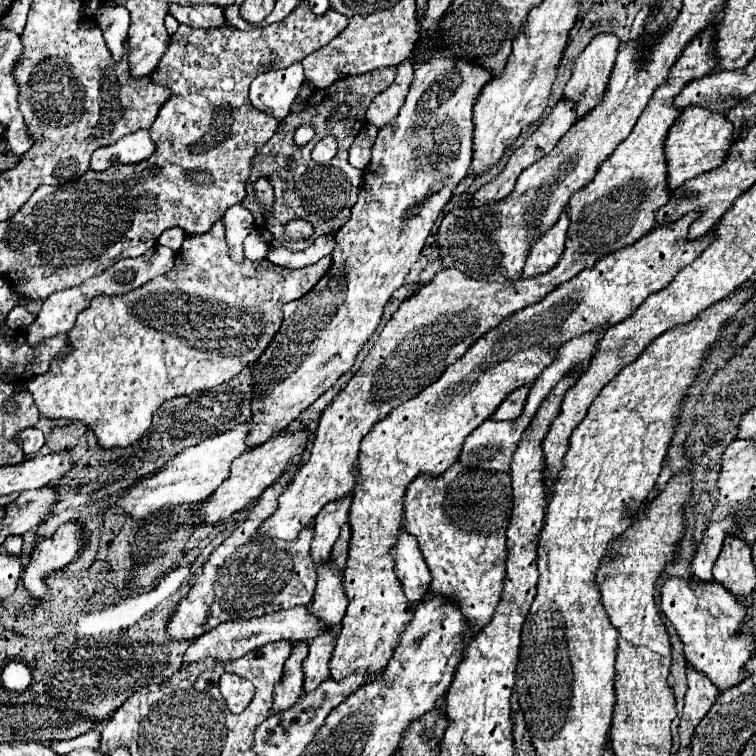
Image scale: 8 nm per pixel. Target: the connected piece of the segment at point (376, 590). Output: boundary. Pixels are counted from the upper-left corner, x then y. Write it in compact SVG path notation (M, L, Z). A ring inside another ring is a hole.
M683 215L683 219L677 219L675 223L663 223L657 229L651 229L647 235L643 235L639 241L633 245L627 245L615 253L609 253L601 257L591 269L581 271L567 283L559 285L547 297L531 307L525 307L511 317L507 317L499 327L489 331L459 359L459 363L453 363L447 367L447 371L437 379L433 385L423 389L419 395L413 399L401 403L395 407L385 419L375 423L375 427L363 437L361 441L361 451L359 451L359 471L355 479L355 489L353 489L353 503L349 511L349 525L351 525L351 545L349 545L349 559L347 567L343 571L343 585L345 593L349 599L347 613L341 623L341 633L337 637L337 645L333 651L333 657L329 661L329 671L331 679L341 681L347 675L355 673L357 669L367 669L371 677L377 677L387 661L391 659L399 635L403 633L403 627L411 621L413 607L407 601L401 583L395 575L395 561L391 559L391 547L397 543L399 527L403 521L403 495L407 485L415 479L415 475L429 473L433 477L441 475L445 469L449 469L467 439L467 435L477 429L485 419L495 413L499 403L509 395L509 391L515 391L523 385L535 383L535 379L543 373L547 365L551 365L557 357L557 351L563 343L567 343L573 337L579 337L583 333L595 331L595 329L609 329L627 317L635 313L635 309L651 295L661 289L665 289L677 271L693 263L705 247L715 239L715 231L709 231L705 237L699 239L687 239L687 229L695 221L695 215Z

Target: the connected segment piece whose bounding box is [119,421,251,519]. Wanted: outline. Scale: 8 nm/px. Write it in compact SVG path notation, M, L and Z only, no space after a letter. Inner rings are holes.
M241 423L233 427L231 431L225 431L221 435L215 435L211 439L201 441L195 447L185 449L179 453L175 459L171 459L163 471L155 473L149 479L139 481L135 487L131 487L121 499L119 499L119 509L125 511L127 515L133 515L135 519L143 519L163 507L175 507L183 503L193 503L193 501L203 501L227 479L231 471L233 459L237 459L241 453L245 453L249 447L245 443L245 437L249 433L251 423Z

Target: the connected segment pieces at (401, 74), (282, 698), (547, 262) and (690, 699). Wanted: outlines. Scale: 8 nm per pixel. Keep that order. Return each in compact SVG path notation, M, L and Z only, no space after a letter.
M407 59L403 63L399 63L397 67L397 77L393 81L393 85L379 93L373 103L367 109L367 121L381 127L385 123L389 123L391 119L395 119L395 115L399 113L405 95L409 91L409 85L413 81L413 59Z
M297 641L293 645L293 653L285 663L285 671L281 681L275 687L275 701L273 701L273 713L279 713L287 707L291 707L303 693L303 659L307 657L309 643L307 641Z
M563 213L559 221L547 231L547 235L543 235L537 243L533 243L525 269L523 269L523 279L547 273L557 265L565 249L567 229L569 229L569 217L567 213Z
M687 667L687 679L689 679L689 687L679 723L679 739L681 739L681 747L685 749L691 747L695 727L707 715L707 711L711 709L711 705L719 695L719 689L705 675L697 673L693 667Z

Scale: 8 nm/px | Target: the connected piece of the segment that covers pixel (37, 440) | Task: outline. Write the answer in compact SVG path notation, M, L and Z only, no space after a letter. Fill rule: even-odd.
M27 429L21 431L19 435L15 435L15 441L19 441L19 447L23 449L23 453L29 457L37 451L41 451L41 447L45 445L45 437L39 429Z

